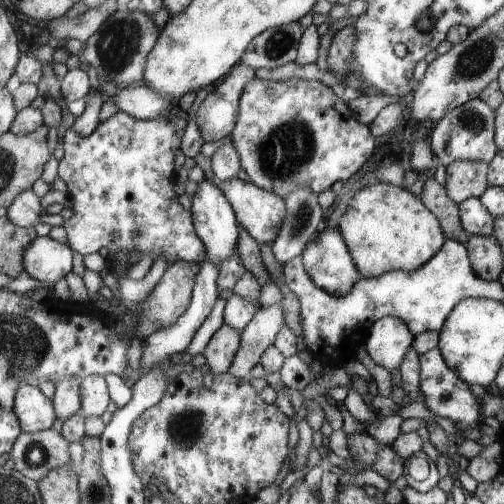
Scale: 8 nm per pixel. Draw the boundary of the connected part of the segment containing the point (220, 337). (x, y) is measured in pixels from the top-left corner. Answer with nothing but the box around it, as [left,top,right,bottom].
[202,324,241,374]

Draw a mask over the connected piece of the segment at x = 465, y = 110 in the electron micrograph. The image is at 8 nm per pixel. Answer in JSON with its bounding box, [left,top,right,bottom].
[426,97,498,168]

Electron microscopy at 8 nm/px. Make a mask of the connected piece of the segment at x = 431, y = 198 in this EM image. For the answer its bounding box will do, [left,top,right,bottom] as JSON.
[420,178,471,245]

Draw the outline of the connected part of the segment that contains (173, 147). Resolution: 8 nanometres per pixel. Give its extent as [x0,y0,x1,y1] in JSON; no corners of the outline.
[58,108,207,270]

